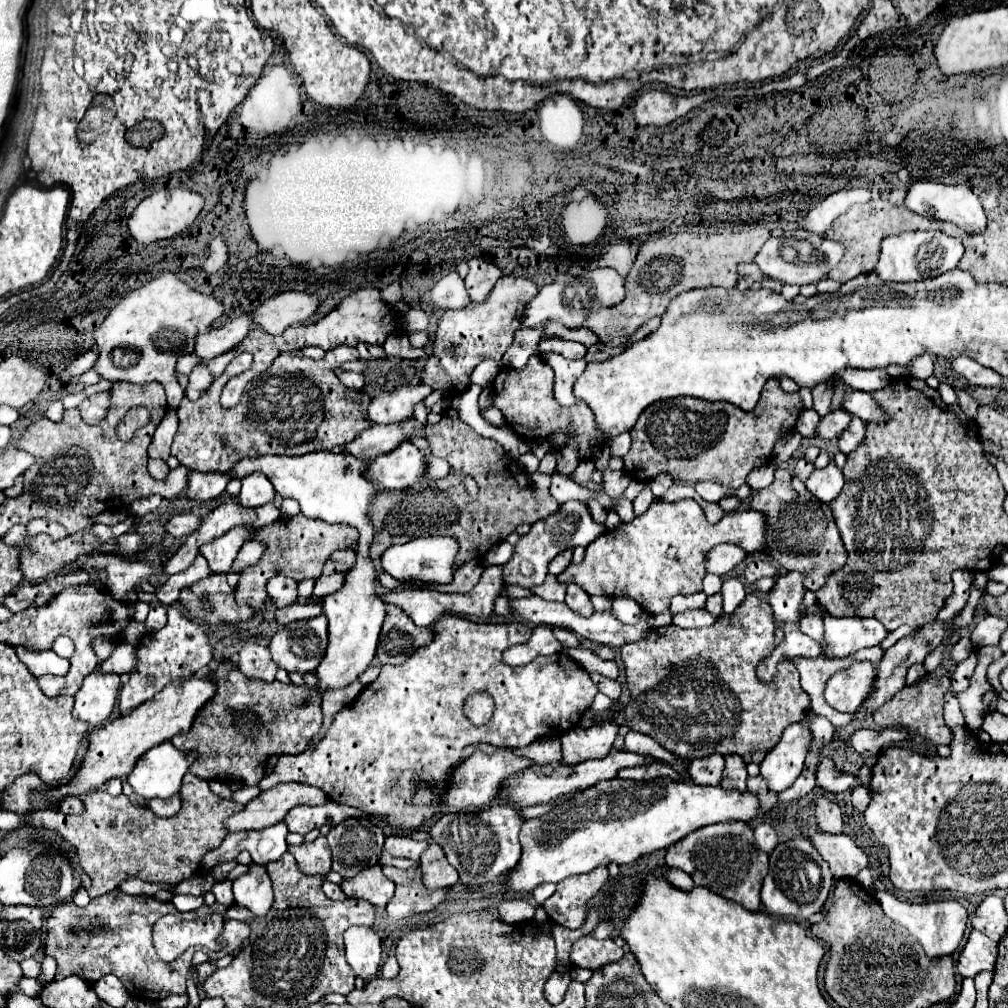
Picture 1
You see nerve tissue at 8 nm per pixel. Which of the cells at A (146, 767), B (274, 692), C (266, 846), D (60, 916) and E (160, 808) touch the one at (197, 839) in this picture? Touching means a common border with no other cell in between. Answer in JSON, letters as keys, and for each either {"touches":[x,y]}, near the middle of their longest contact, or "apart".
{"A":{"touches":[181,782]},"B":{"touches":[199,777]},"C":{"touches":[210,850]},"D":{"touches":[105,893]},"E":{"touches":[171,815]}}

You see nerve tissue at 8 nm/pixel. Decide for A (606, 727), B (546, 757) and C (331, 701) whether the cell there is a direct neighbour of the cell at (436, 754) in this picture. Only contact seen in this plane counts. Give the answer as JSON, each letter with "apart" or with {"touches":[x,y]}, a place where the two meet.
{"A":{"touches":[568,731]},"B":{"touches":[535,741]},"C":{"touches":[342,708]}}

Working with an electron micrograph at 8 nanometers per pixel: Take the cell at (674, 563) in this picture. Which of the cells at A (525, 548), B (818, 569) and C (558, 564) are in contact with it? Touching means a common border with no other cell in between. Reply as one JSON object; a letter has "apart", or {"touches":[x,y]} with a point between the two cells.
{"A":{"touches":[595,539]},"B":{"touches":[765,524]},"C":{"touches":[565,569]}}

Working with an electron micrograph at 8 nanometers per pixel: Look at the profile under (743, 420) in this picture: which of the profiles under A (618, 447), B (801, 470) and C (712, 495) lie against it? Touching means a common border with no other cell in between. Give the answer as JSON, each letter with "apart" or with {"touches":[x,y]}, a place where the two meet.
{"A":{"touches":[629,445]},"B":"apart","C":{"touches":[715,481]}}

